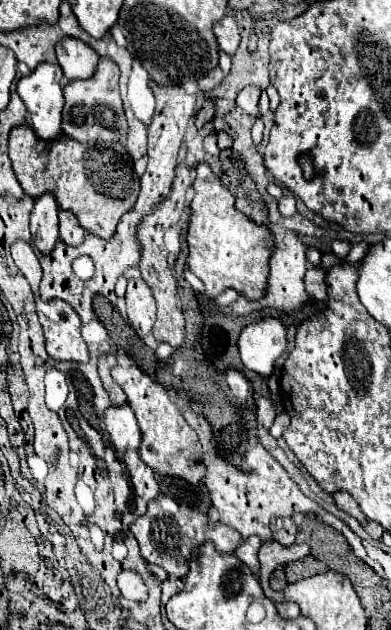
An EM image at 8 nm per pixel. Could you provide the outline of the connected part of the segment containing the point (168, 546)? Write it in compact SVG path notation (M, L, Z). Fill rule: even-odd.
M161 494L155 500L151 500L147 512L137 522L131 524L131 532L141 546L141 556L151 564L159 564L161 568L167 570L169 576L175 576L175 578L183 578L187 574L187 562L191 558L191 552L199 548L203 542L213 540L217 550L221 552L235 552L237 544L241 542L239 532L223 524L221 524L221 538L217 538L219 522L209 522L203 512L189 508L185 504L179 504L173 498L167 498Z

